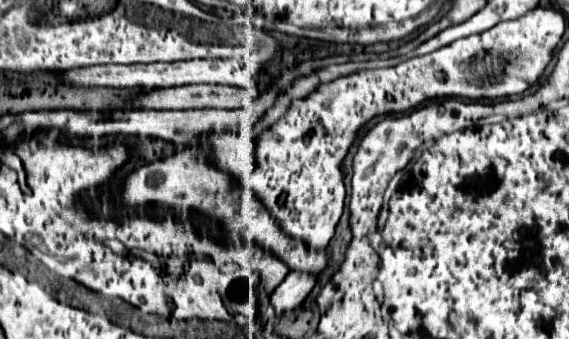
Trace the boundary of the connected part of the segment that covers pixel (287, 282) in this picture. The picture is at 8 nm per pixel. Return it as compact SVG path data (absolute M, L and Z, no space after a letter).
M294 270L284 278L284 282L274 290L270 296L272 306L286 306L286 310L292 310L302 304L302 300L310 294L310 290L316 284L316 274Z

